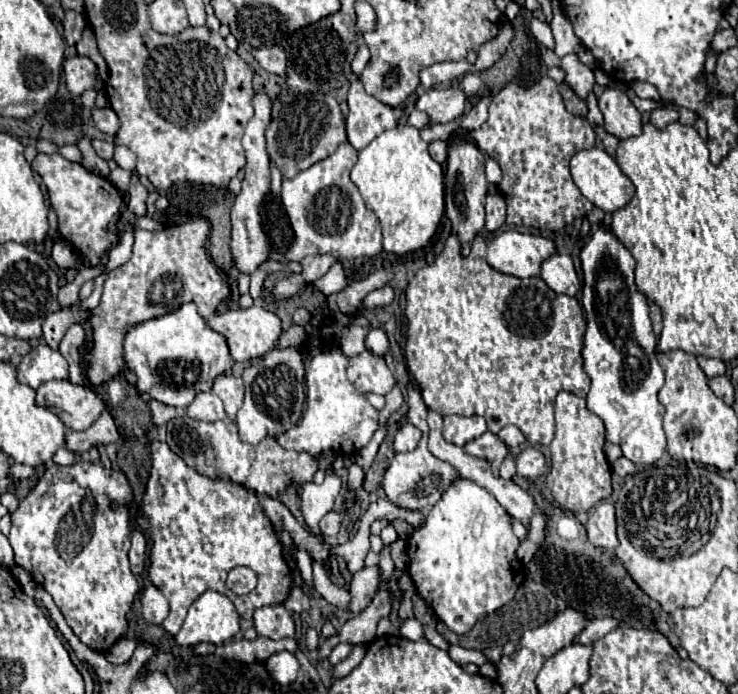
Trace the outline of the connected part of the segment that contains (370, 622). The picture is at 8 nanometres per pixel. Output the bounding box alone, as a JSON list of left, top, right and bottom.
[319,590,395,658]

